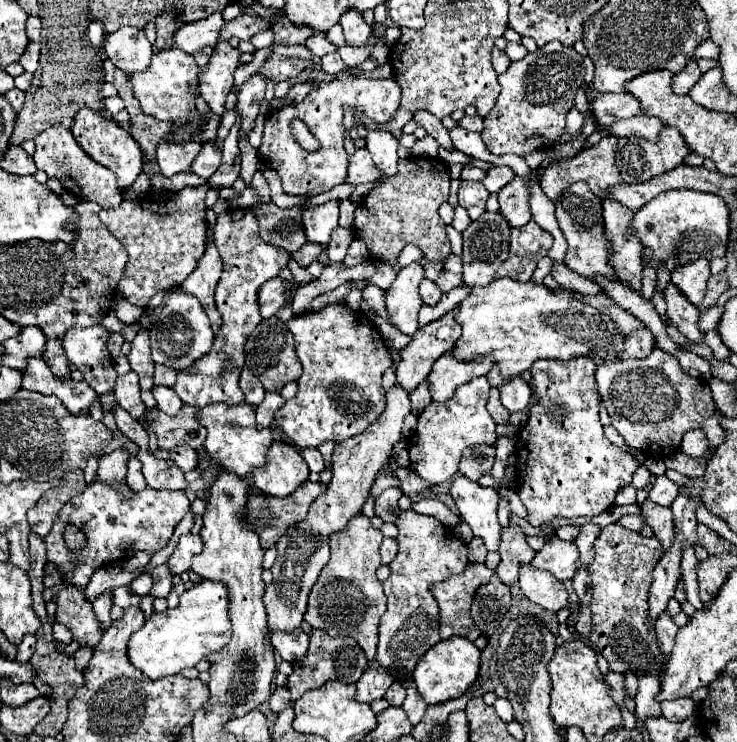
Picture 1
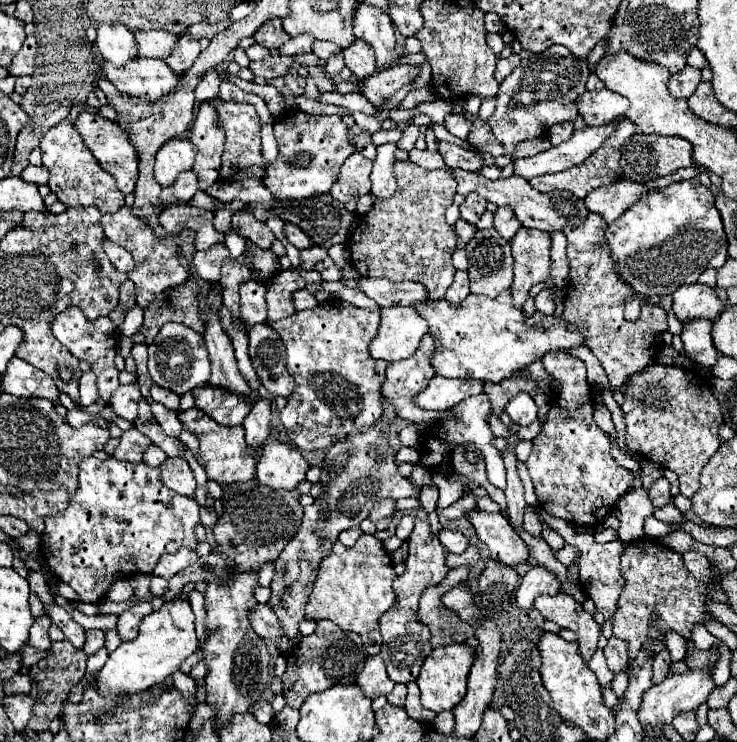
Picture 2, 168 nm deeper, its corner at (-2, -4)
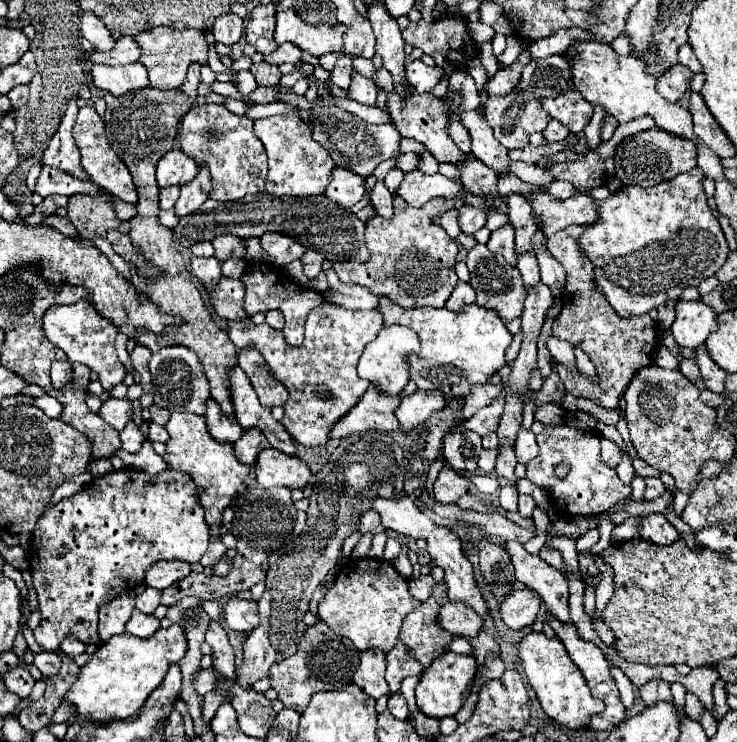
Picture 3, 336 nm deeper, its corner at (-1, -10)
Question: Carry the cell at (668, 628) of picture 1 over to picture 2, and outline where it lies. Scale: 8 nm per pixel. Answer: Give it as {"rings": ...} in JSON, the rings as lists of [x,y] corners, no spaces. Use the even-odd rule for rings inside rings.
{"rings":[[[662,650],[652,660],[652,682],[660,684],[668,676],[668,670],[670,670],[670,652]]]}

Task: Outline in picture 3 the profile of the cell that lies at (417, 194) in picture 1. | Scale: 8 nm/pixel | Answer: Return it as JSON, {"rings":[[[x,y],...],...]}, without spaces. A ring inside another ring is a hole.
{"rings":[[[395,194],[393,218],[383,218],[375,214],[365,224],[365,246],[369,250],[369,260],[333,264],[339,280],[367,286],[373,294],[385,296],[403,308],[443,308],[457,282],[455,258],[459,252],[457,242],[449,238],[445,228],[439,224],[439,218],[447,212],[445,202],[447,200],[439,196],[429,200],[423,208],[413,208]]]}

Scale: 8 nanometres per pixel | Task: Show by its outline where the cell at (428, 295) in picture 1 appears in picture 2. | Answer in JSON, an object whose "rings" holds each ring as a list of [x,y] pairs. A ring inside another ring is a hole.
{"rings":[[[360,278],[358,290],[364,292],[368,298],[372,298],[380,308],[388,308],[394,304],[410,306],[416,300],[426,302],[426,288],[422,284],[414,282],[390,282],[390,280],[380,280],[380,278]]]}

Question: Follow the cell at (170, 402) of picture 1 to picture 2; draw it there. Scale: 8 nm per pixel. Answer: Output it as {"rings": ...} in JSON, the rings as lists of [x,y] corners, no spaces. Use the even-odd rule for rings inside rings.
{"rings":[[[152,402],[152,404],[150,404],[150,408],[152,408],[152,416],[154,416],[154,418],[156,418],[156,422],[162,426],[162,430],[166,432],[166,436],[178,438],[178,436],[180,436],[180,432],[182,432],[182,424],[180,424],[180,420],[178,420],[176,412],[172,412],[172,410],[164,408],[164,406],[162,406],[162,404],[158,404],[158,402]]]}

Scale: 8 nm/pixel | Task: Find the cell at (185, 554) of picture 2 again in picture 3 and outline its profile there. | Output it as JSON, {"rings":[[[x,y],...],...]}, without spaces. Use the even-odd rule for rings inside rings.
{"rings":[[[163,560],[163,562],[157,562],[157,566],[153,566],[149,570],[149,574],[145,574],[145,582],[147,582],[147,586],[165,590],[173,582],[189,576],[189,572],[191,572],[191,564],[189,562],[183,562],[183,560]]]}

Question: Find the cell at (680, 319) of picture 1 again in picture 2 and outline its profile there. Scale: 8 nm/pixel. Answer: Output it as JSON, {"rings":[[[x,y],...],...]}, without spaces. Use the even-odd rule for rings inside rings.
{"rings":[[[708,320],[688,322],[680,338],[684,342],[684,352],[688,354],[688,358],[692,358],[696,364],[706,368],[716,366],[718,352],[712,344],[712,322]]]}

